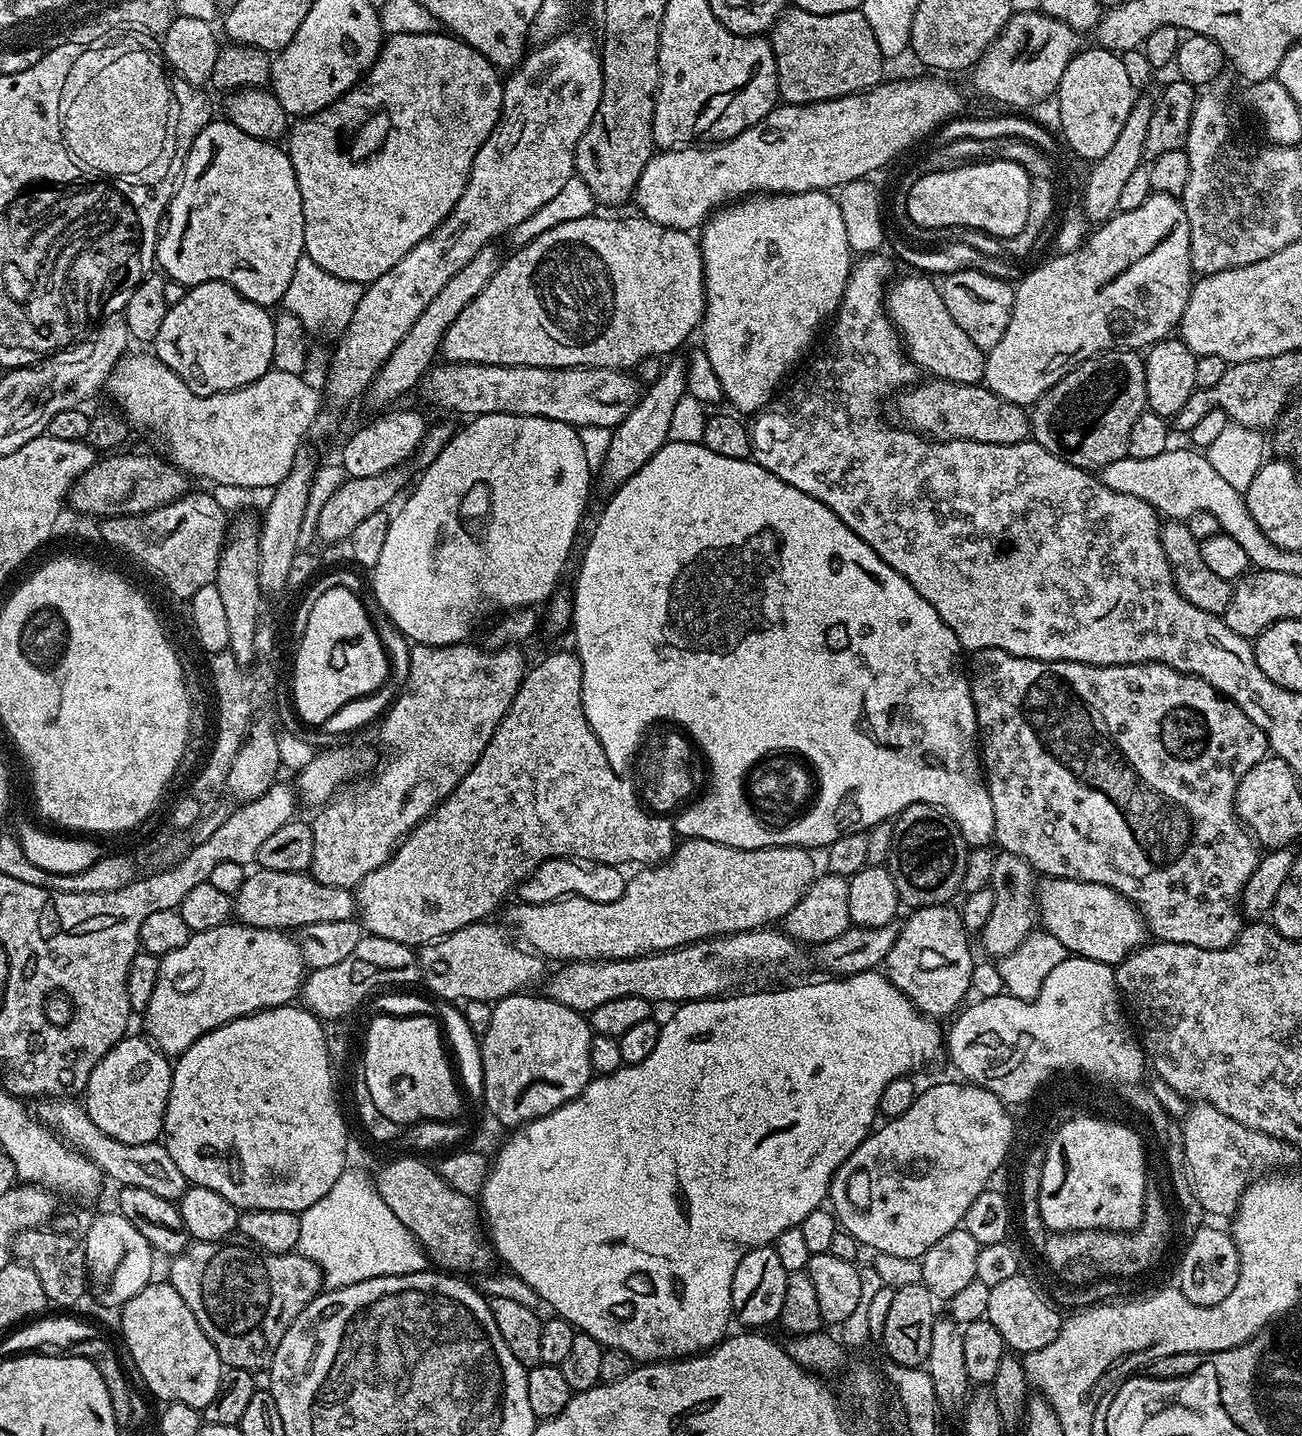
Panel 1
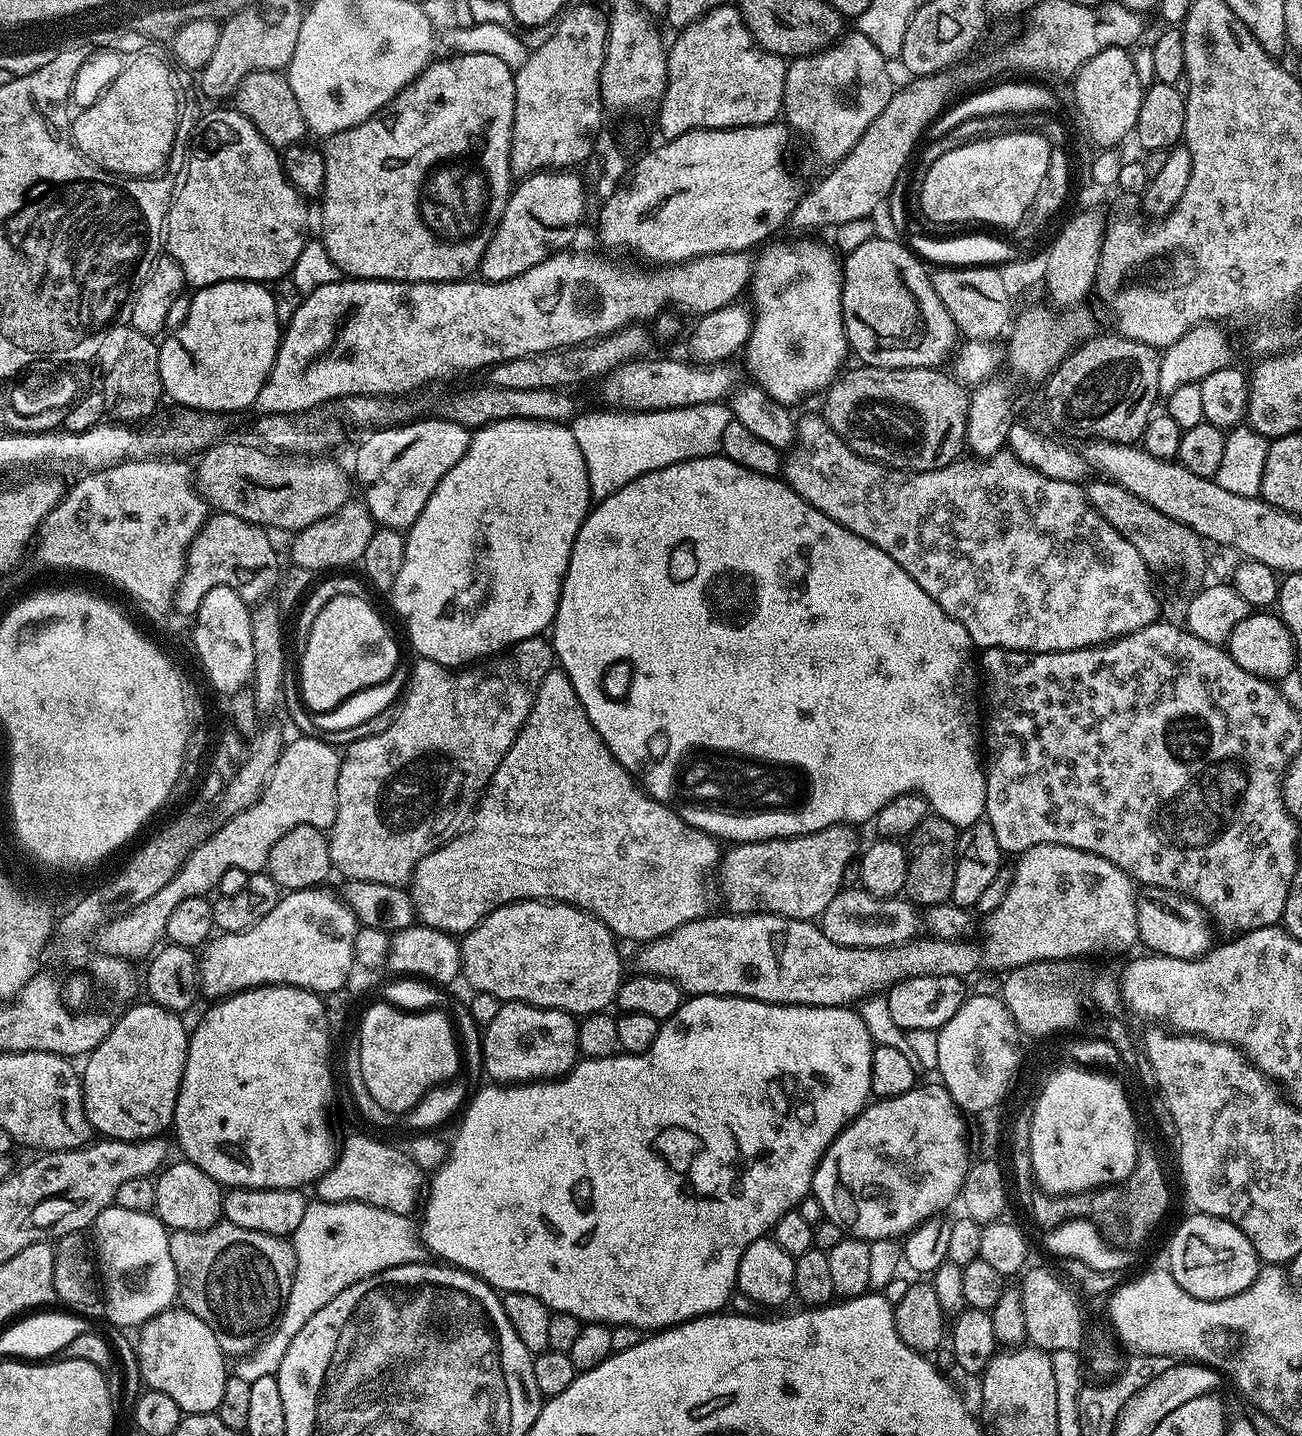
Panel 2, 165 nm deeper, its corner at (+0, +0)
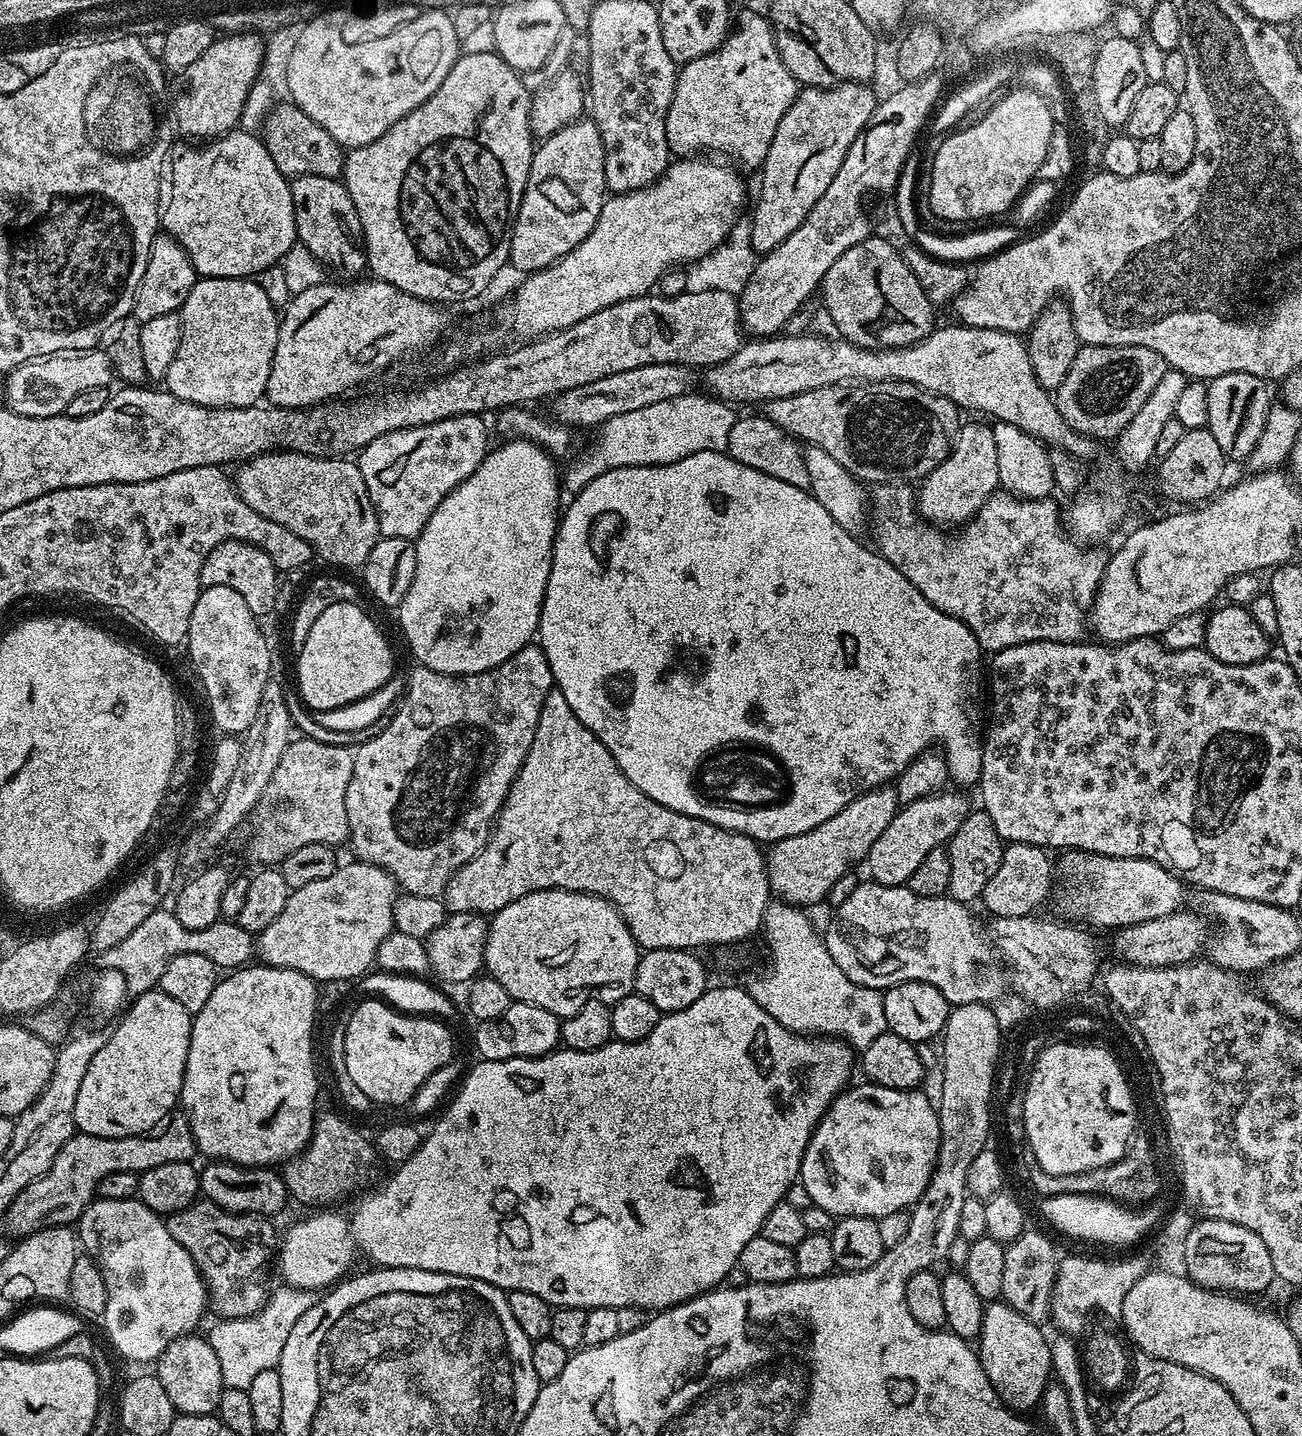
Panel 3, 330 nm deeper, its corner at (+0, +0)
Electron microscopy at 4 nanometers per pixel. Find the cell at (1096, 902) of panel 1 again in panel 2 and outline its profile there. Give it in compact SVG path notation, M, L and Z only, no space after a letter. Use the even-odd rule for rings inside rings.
M1148 888L1136 896L1136 934L1149 953L1183 960L1195 960L1209 951L1209 917L1200 905L1186 896L1167 892L1164 888Z

